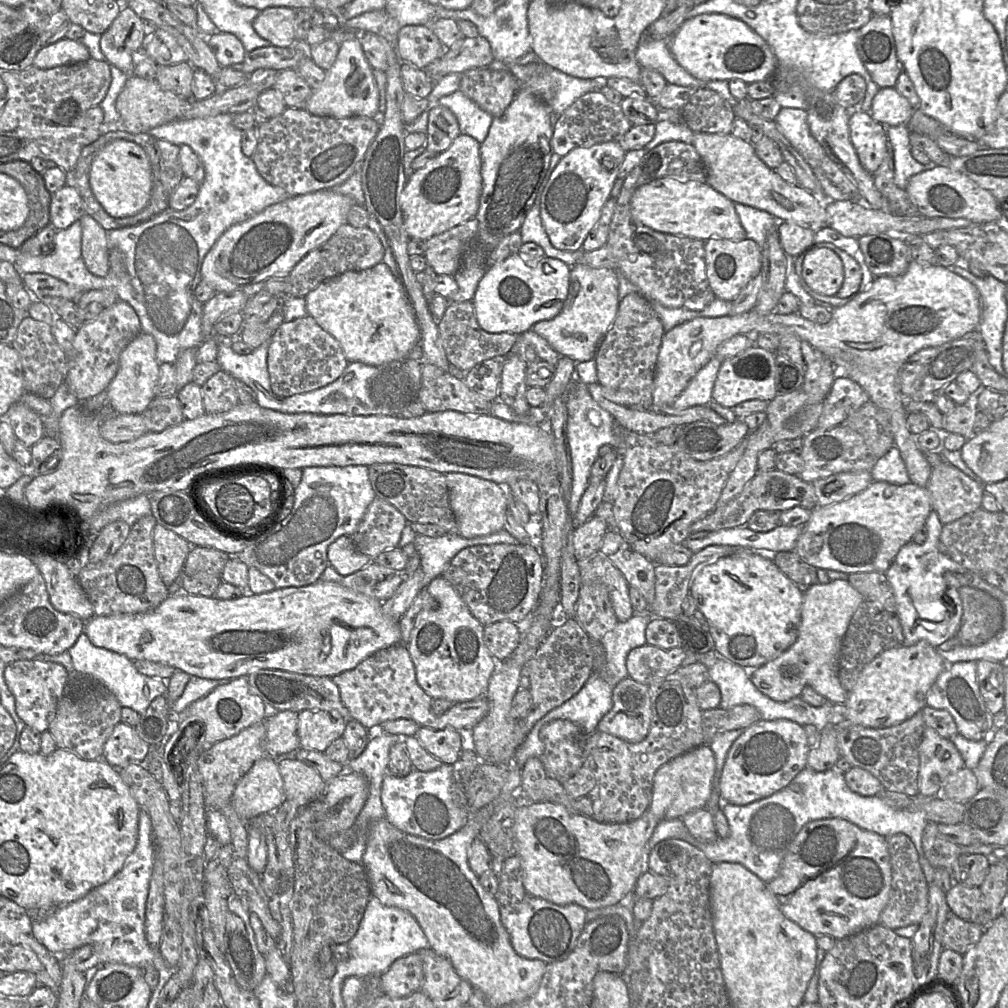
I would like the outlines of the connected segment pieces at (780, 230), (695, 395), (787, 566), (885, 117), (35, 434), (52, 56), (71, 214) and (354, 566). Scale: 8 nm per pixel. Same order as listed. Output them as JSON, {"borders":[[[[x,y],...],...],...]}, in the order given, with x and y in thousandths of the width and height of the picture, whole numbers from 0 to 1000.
{"borders":[[[[772,219],[771,232],[778,250],[785,255],[805,248],[809,228],[786,220]]],[[[707,354],[685,377],[668,403],[677,407],[706,399],[706,388],[716,359],[715,356]]],[[[789,547],[773,548],[766,556],[797,588],[813,578],[811,563],[800,559]]],[[[888,86],[872,87],[865,99],[862,113],[877,125],[900,123],[906,106]]],[[[21,398],[13,401],[5,414],[16,435],[30,445],[44,433],[44,416]]],[[[63,37],[41,48],[34,57],[33,65],[40,68],[50,68],[83,62],[88,58],[90,57],[84,45]]],[[[63,185],[51,192],[50,222],[58,229],[64,228],[85,212],[77,189]]],[[[337,532],[325,543],[326,562],[336,569],[348,569],[365,561],[369,555],[358,549],[347,532]]]]}

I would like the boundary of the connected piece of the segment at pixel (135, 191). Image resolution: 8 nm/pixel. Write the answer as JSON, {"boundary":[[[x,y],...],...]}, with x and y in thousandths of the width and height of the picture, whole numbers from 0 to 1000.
{"boundary":[[[123,138],[114,139],[93,156],[88,182],[95,198],[109,214],[124,216],[135,213],[149,198],[151,170],[148,157],[137,143]]]}

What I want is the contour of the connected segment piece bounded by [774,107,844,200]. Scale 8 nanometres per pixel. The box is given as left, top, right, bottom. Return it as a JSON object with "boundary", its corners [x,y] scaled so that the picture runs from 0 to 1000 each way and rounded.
{"boundary":[[[775,106],[768,121],[771,128],[806,168],[813,181],[817,196],[837,198],[837,195],[832,192],[832,188],[821,178],[815,168],[815,160],[820,154],[804,131],[800,110]]]}

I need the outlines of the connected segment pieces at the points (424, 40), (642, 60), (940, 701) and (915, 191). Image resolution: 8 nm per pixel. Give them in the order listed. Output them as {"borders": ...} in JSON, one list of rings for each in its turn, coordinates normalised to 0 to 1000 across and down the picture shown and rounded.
{"borders":[[[[403,25],[396,30],[394,53],[400,63],[421,68],[441,50],[427,25]]],[[[639,34],[633,43],[631,59],[635,66],[657,73],[662,82],[692,88],[698,87],[701,81],[689,77],[674,64],[665,51],[665,38],[649,40]]],[[[968,656],[940,660],[923,683],[919,697],[922,701],[940,705],[948,717],[950,728],[961,734],[979,733],[986,725],[985,709],[977,700],[972,688]]],[[[928,165],[906,174],[898,188],[917,215],[957,216],[973,223],[993,221],[995,218],[994,206],[980,188],[939,165]]]]}

